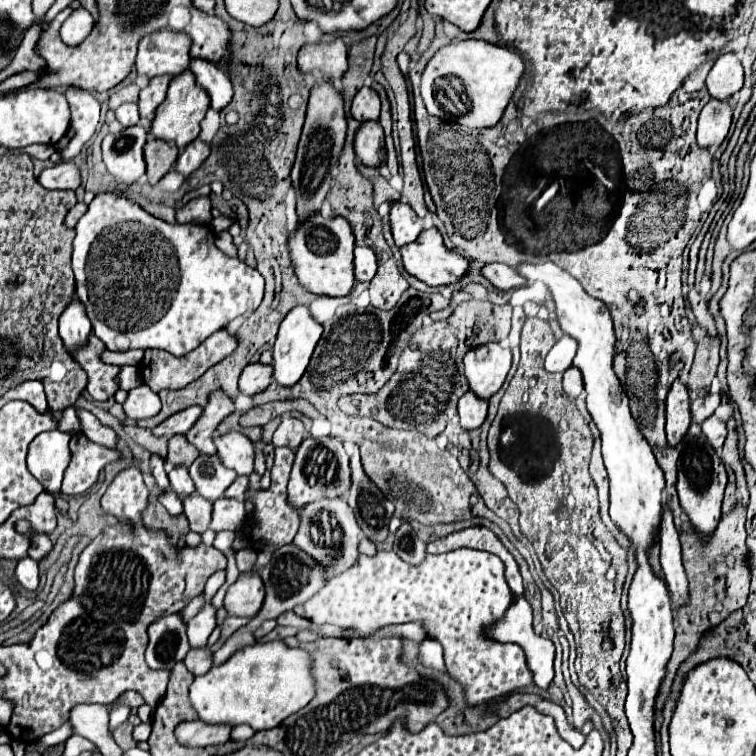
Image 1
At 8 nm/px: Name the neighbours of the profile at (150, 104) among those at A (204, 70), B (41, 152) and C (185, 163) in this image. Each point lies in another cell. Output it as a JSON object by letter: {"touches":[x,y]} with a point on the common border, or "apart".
{"A":"apart","B":"apart","C":"apart"}

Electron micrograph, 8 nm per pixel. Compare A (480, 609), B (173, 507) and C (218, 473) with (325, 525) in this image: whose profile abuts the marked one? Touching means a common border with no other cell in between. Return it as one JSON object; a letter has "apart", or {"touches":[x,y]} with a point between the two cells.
{"A":{"touches":[345,570]},"B":"apart","C":"apart"}

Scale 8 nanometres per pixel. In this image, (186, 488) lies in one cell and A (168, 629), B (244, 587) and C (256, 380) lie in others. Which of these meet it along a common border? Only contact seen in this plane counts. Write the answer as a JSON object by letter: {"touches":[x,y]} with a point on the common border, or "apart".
{"A":"apart","B":"apart","C":"apart"}

